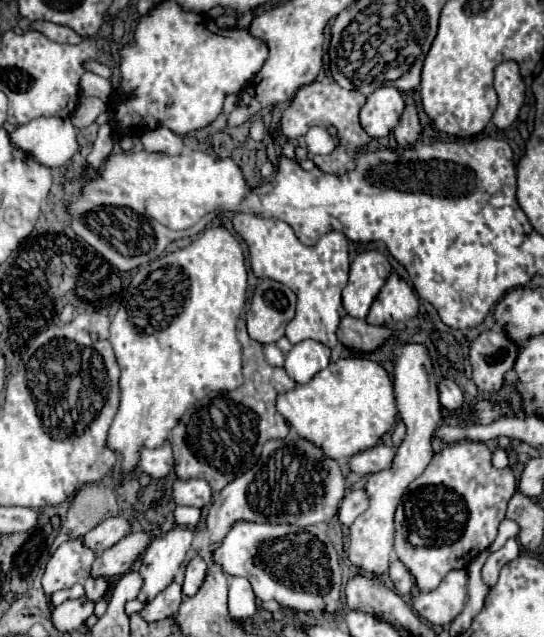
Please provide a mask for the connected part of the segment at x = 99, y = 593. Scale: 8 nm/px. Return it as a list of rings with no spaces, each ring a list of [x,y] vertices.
[[[87,578],[87,580],[83,582],[83,586],[85,586],[85,596],[87,596],[89,600],[99,600],[99,598],[103,598],[105,592],[107,592],[107,588],[109,588],[109,584],[107,584],[105,580],[93,580],[93,578]]]

